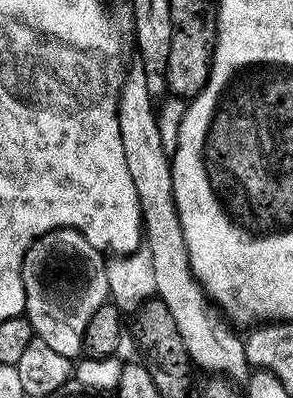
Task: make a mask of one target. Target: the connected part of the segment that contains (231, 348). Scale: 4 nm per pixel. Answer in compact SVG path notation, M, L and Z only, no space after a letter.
M139 62L126 69L119 86L119 129L121 146L125 146L125 162L129 165L129 174L133 174L133 186L137 186L145 250L153 258L153 278L157 281L155 296L169 306L173 322L177 322L181 342L185 342L185 350L191 355L196 369L204 368L207 374L225 376L236 382L246 381L249 365L245 358L244 337L231 329L232 321L207 295L191 269L177 202L173 198L171 161L161 138L157 104L145 86L145 71Z

